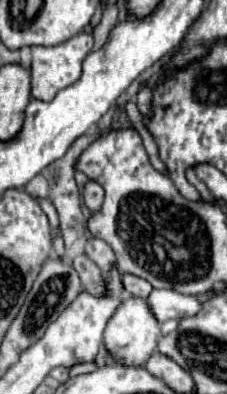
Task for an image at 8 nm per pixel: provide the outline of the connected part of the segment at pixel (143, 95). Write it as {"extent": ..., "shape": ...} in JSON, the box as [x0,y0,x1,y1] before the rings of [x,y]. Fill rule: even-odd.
{"extent":[138,86,152,118],"shape":[[[144,86],[140,92],[138,92],[138,110],[144,118],[152,118],[152,88],[150,86]]]}

